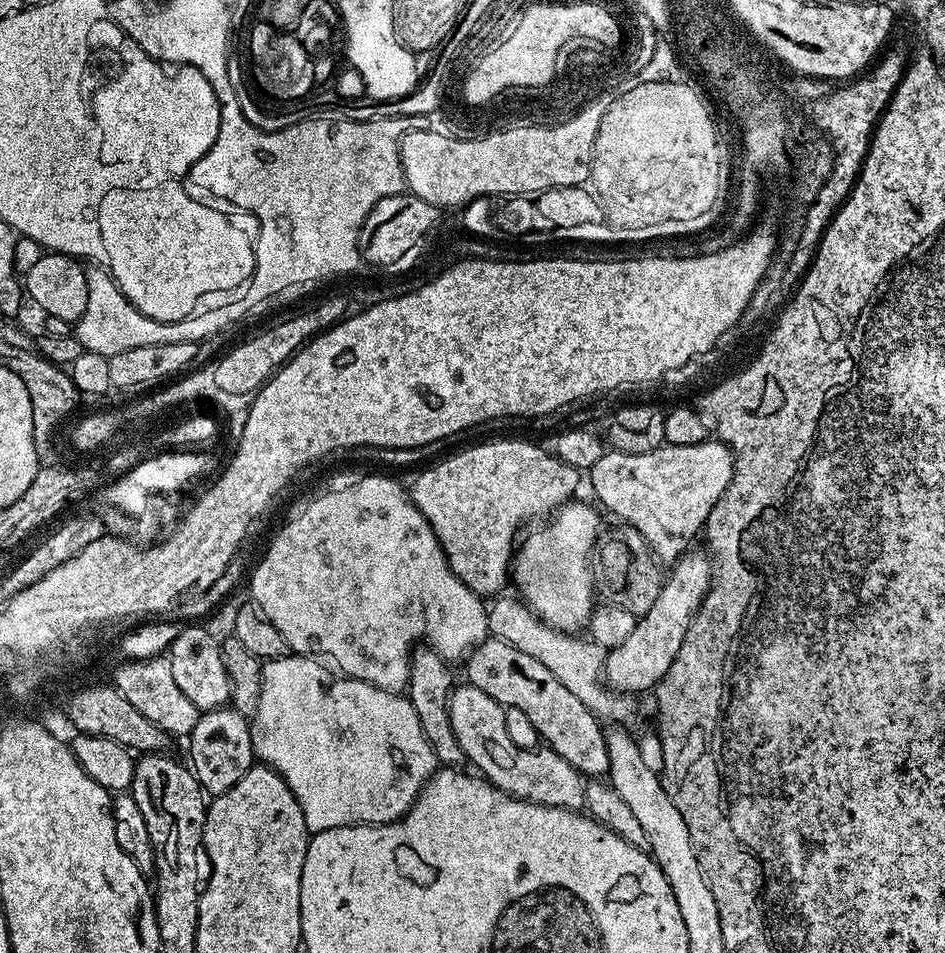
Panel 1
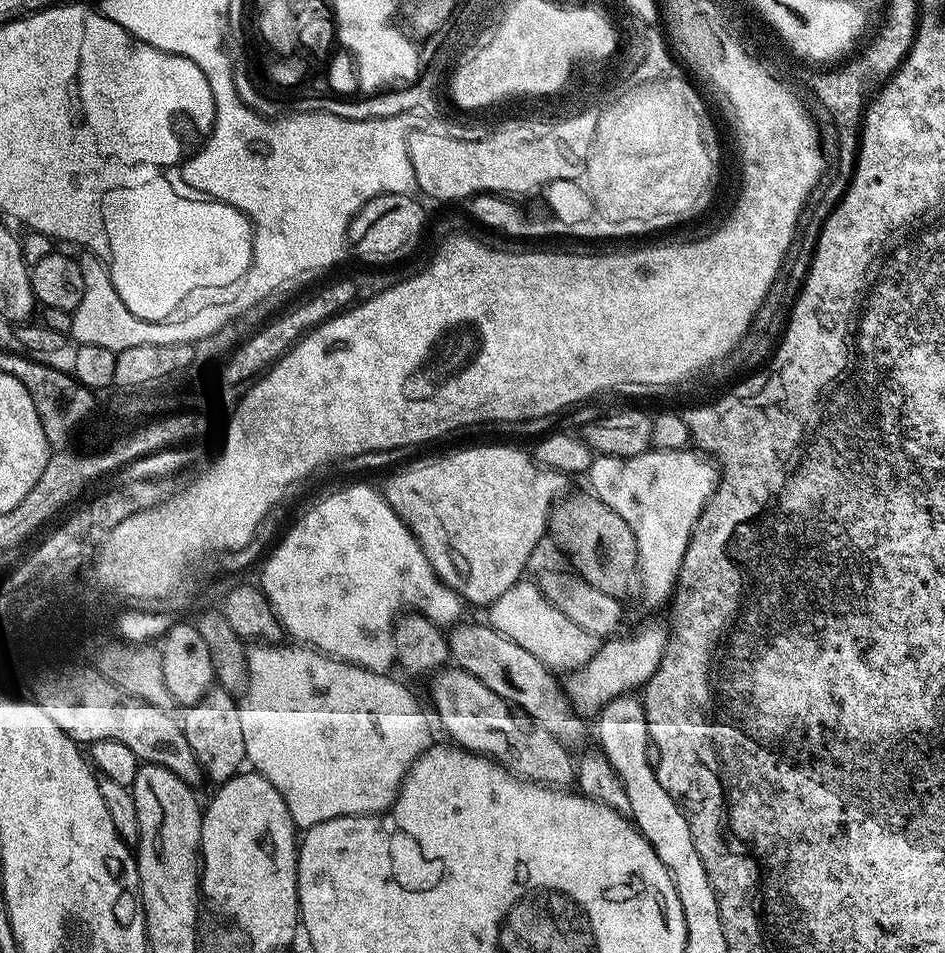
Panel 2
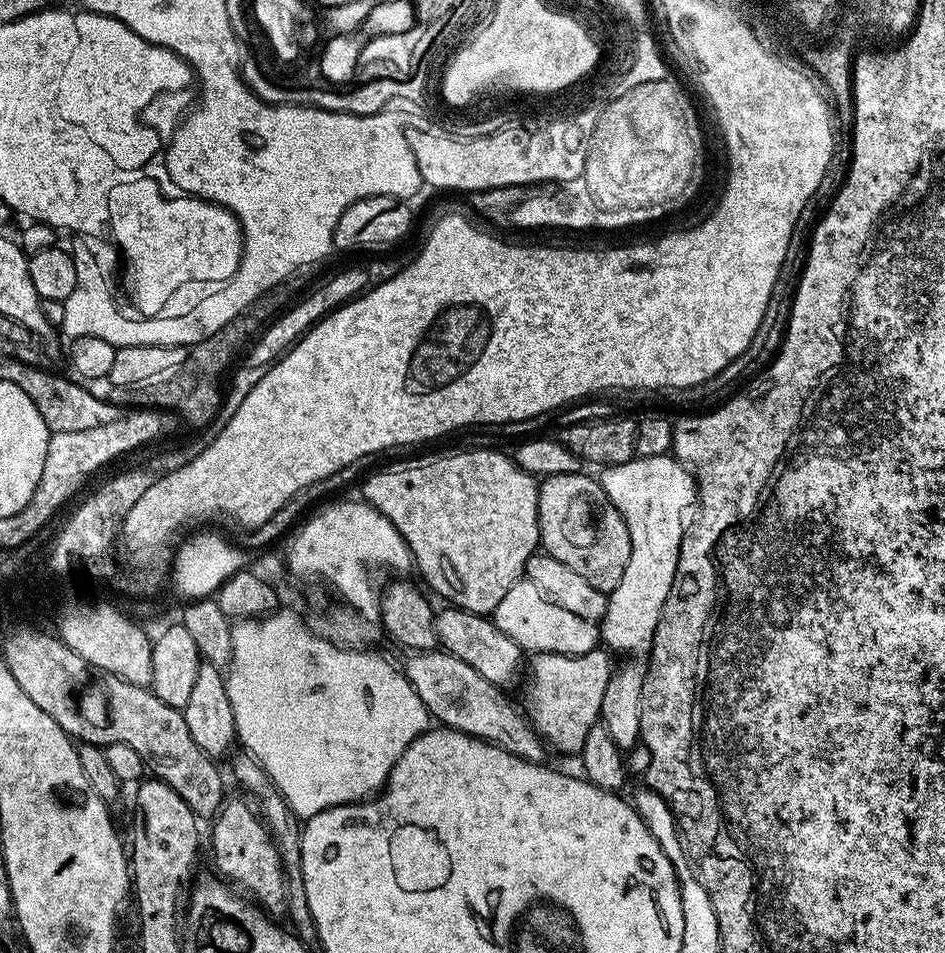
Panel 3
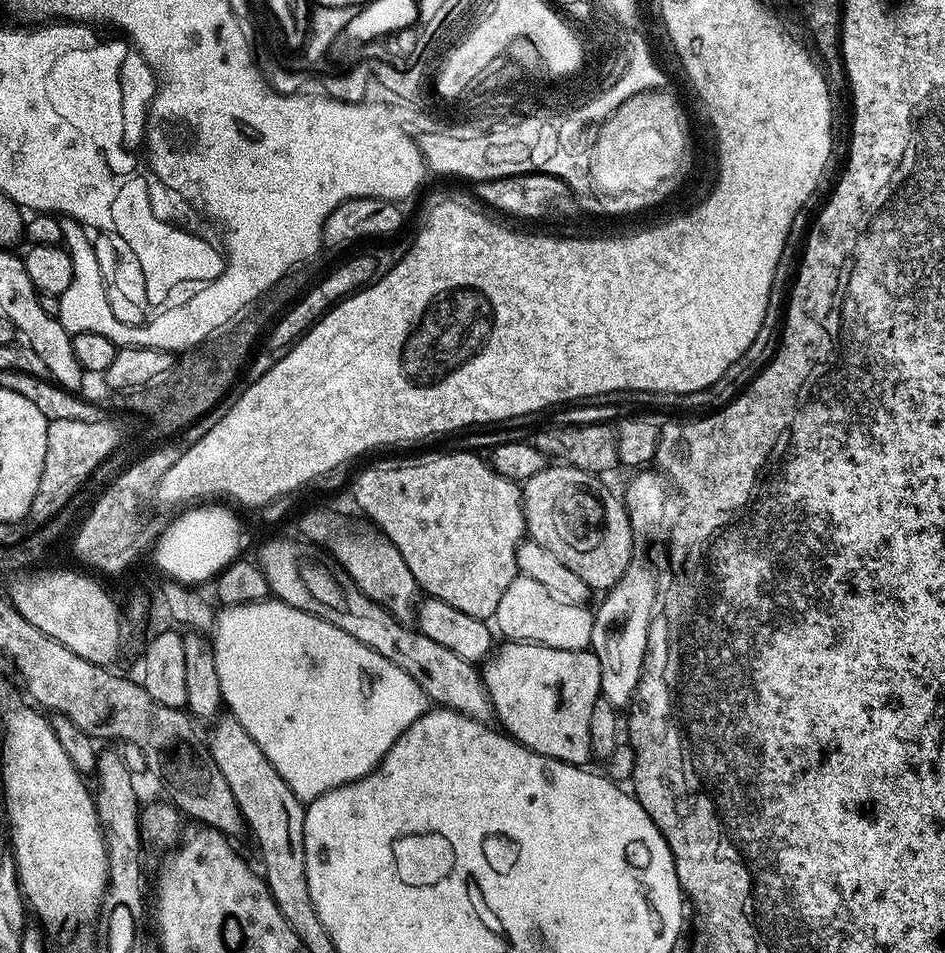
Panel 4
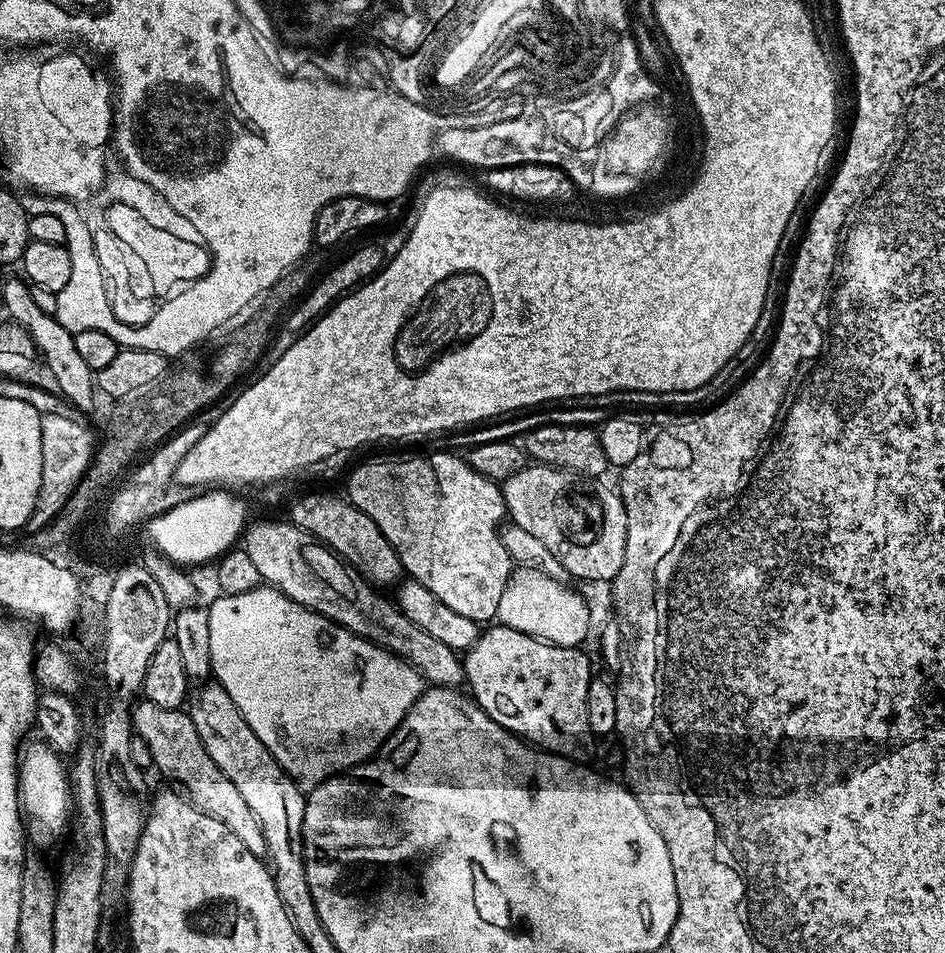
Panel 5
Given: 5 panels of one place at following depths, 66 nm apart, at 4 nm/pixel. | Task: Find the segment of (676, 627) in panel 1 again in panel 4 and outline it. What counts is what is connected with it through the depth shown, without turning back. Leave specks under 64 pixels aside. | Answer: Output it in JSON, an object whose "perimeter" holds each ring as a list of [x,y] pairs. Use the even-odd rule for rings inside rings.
{"perimeter":[[[527,640],[504,642],[499,648],[500,645],[483,661],[482,679],[495,719],[500,719],[503,731],[546,758],[587,765],[587,760],[593,759],[590,750],[590,714],[597,700],[601,699],[600,663],[596,655],[591,650],[558,650],[541,644],[529,644]]]}

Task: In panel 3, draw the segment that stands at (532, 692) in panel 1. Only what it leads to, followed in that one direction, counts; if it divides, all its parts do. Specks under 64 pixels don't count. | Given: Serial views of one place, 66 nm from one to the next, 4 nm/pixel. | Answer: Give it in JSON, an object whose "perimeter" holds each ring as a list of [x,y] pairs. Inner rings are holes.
{"perimeter":[[[444,606],[436,612],[436,639],[442,645],[443,651],[452,656],[462,658],[466,666],[474,666],[486,682],[497,686],[505,686],[516,676],[516,671],[521,671],[522,650],[488,616],[479,616],[455,606]]]}

